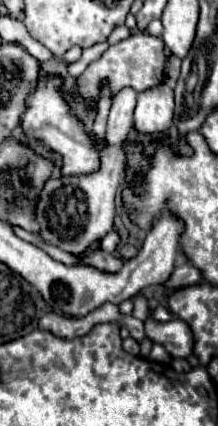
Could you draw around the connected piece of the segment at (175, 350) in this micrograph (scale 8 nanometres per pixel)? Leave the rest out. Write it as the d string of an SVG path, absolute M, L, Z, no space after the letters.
M148 316L144 322L144 330L146 330L146 336L152 342L164 346L172 358L190 356L194 340L190 336L190 328L186 328L186 322L182 320L158 322L152 316Z

